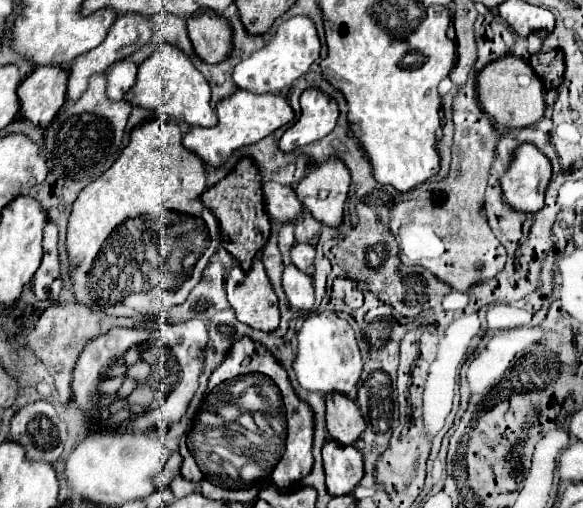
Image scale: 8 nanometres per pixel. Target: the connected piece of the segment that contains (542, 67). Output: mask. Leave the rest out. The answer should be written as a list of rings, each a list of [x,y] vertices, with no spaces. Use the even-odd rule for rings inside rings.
[[[550,50],[550,52],[534,54],[530,58],[530,66],[542,78],[546,90],[558,88],[562,84],[566,62],[564,62],[564,54],[560,50]]]

